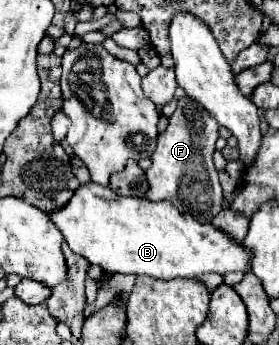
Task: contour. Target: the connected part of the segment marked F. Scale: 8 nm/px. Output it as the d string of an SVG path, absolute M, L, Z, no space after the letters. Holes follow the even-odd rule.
M180 101L178 109L170 117L166 131L158 137L158 147L152 153L152 167L146 171L150 189L146 197L150 201L168 201L178 211L192 213L196 219L210 223L224 203L222 187L218 181L218 173L214 169L214 143L218 139L220 125L204 107L196 105L194 101ZM186 109L196 111L196 119L186 119Z

